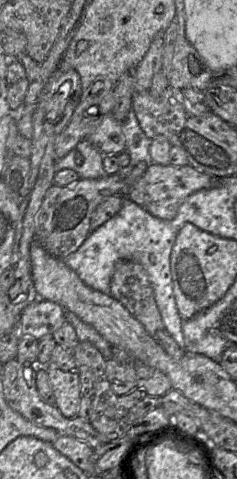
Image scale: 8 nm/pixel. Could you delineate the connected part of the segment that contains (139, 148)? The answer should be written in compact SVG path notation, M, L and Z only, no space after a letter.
M131 109L122 123L122 131L126 140L126 151L130 154L130 163L117 172L126 177L133 169L142 163L154 163L150 157L149 147L151 139L141 129L134 111Z

